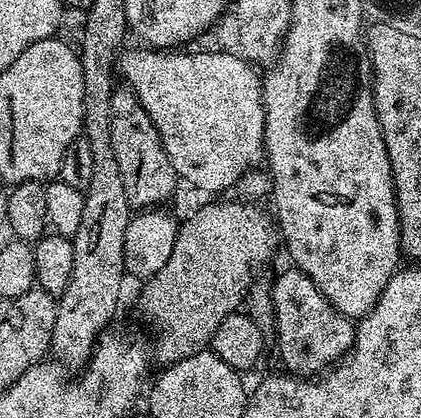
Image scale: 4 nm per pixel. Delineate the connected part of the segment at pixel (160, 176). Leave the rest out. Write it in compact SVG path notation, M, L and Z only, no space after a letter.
M115 88L111 92L111 139L129 204L139 212L162 207L166 203L163 201L175 190L177 175L173 164L169 164L153 120L149 120L145 108L141 108L141 100L126 88Z

